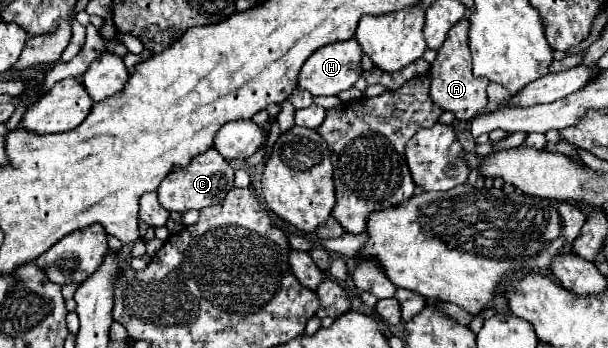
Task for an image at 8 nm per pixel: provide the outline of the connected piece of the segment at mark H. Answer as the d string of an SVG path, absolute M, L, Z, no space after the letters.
M356 39L324 45L316 49L302 65L298 75L298 87L310 91L312 95L338 95L340 91L350 89L356 83L356 79L362 75L360 57L362 57L362 49Z

